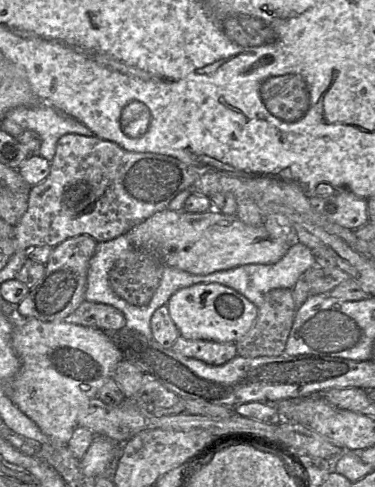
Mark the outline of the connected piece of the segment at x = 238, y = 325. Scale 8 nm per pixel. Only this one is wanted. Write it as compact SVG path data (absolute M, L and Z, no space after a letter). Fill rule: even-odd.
M218 283L182 288L170 297L166 307L181 337L218 343L236 343L250 330L258 313L258 307L246 297Z

